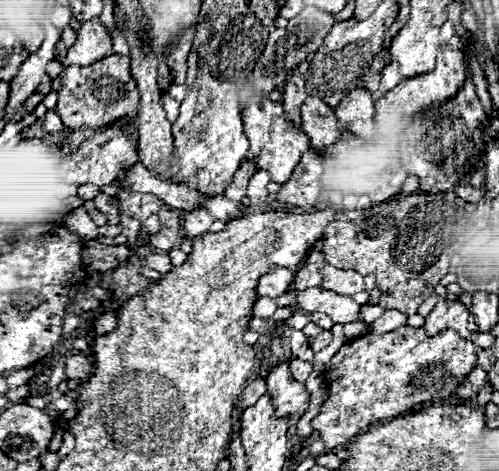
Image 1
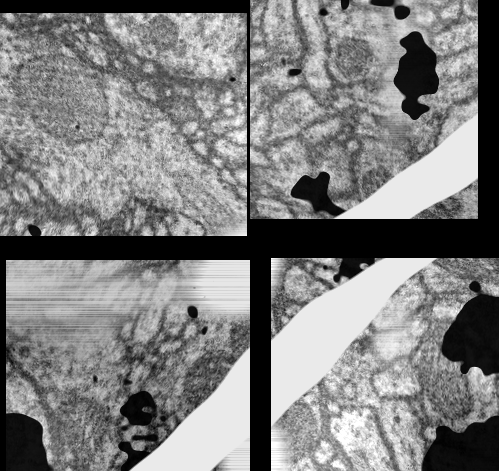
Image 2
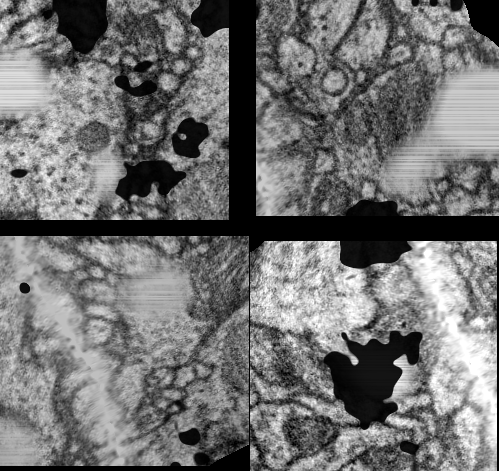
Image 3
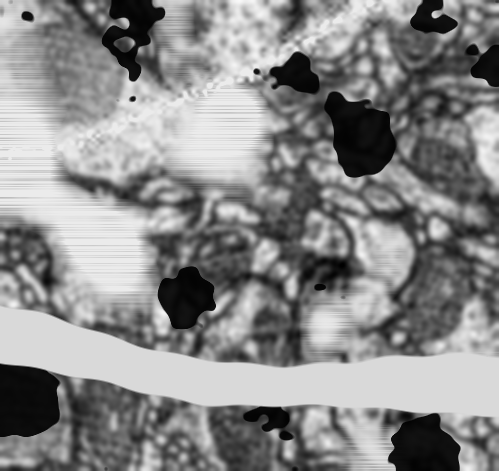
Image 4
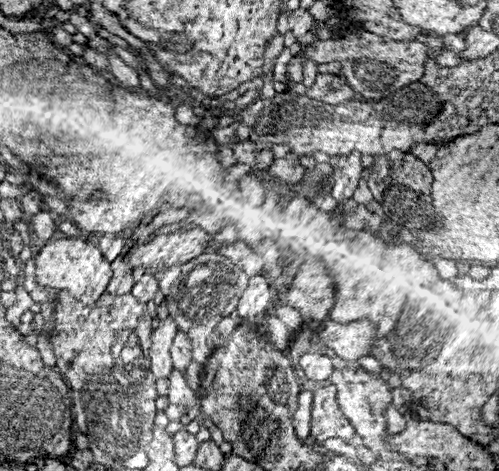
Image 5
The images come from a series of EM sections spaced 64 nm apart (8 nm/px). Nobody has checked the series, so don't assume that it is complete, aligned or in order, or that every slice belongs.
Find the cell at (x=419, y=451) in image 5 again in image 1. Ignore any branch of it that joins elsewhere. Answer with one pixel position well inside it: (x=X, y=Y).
(x=414, y=46)

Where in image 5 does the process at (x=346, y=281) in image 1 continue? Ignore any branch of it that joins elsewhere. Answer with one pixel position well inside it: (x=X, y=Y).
(x=181, y=352)

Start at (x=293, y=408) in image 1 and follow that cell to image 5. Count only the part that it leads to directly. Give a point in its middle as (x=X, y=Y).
(x=160, y=253)

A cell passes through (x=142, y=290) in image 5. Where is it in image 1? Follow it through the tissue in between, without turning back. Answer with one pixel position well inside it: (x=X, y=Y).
(x=320, y=338)

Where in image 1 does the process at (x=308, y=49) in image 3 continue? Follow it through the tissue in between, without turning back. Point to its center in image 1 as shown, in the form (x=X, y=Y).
(x=356, y=112)

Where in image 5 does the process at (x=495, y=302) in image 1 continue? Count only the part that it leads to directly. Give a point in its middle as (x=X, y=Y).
(x=187, y=447)

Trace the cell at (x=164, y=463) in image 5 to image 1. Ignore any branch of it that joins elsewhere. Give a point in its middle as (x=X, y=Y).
(x=444, y=314)

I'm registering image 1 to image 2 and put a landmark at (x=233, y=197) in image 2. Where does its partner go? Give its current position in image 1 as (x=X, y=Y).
(x=226, y=232)

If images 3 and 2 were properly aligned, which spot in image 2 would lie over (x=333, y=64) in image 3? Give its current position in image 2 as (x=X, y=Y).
(x=360, y=400)

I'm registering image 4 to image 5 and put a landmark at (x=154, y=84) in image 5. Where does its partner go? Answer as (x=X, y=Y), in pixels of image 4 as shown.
(x=159, y=62)

